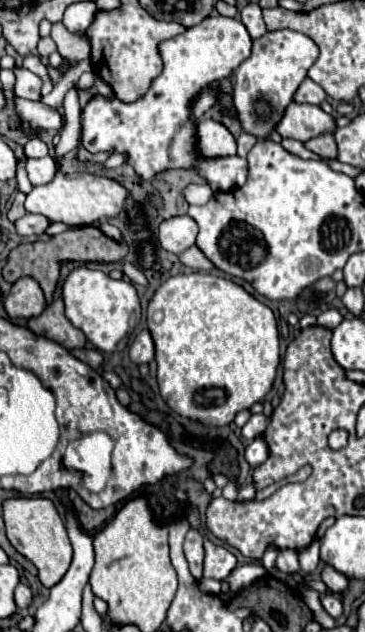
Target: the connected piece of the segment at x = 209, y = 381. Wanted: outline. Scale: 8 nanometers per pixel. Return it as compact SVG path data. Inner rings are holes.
M187 273L187 275L175 275L171 279L167 279L163 285L159 285L159 289L155 291L155 295L151 297L149 301L149 307L147 307L147 327L151 331L151 337L153 337L153 343L155 343L155 361L157 361L157 381L159 381L159 391L161 391L161 397L167 401L167 405L183 415L183 417L189 417L189 419L199 419L207 425L229 425L235 415L241 411L241 409L249 409L253 403L261 401L273 381L275 381L275 375L277 375L277 367L279 367L279 331L277 331L277 321L275 321L275 315L273 311L263 305L261 301L257 301L251 293L247 293L241 285L233 283L231 279L223 279L223 277L217 277L217 275L211 275L211 273ZM155 311L161 311L163 313L163 319L157 323L153 319Z

